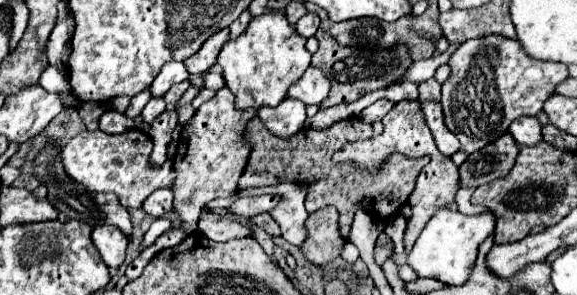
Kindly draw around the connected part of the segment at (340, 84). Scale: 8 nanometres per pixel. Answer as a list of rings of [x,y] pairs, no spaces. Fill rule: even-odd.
[[[318,31],[316,33],[318,41],[320,41],[320,49],[312,55],[312,67],[318,67],[332,83],[328,97],[320,103],[320,109],[328,109],[332,105],[338,103],[352,103],[356,99],[360,99],[362,95],[376,91],[376,89],[384,89],[388,85],[392,85],[408,67],[410,67],[410,57],[408,57],[408,49],[404,45],[382,51],[382,49],[354,49],[354,47],[340,47],[326,31]]]

